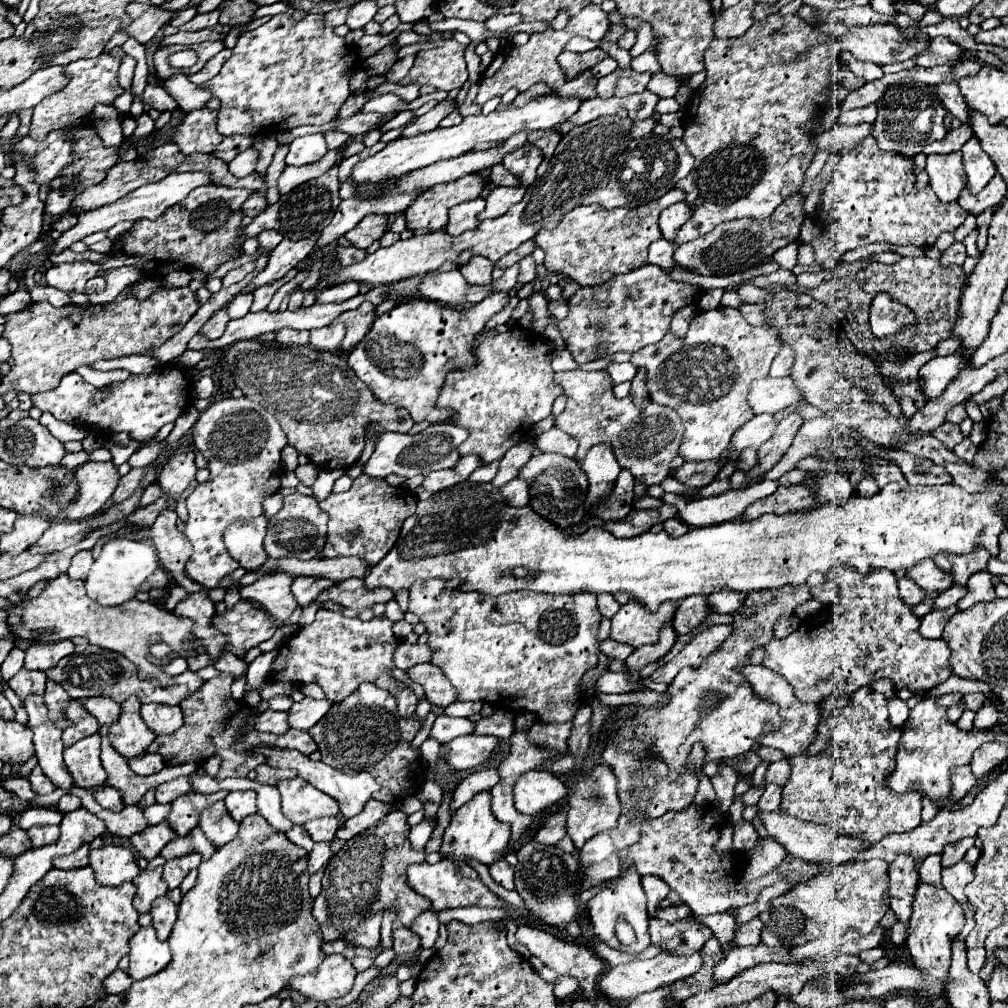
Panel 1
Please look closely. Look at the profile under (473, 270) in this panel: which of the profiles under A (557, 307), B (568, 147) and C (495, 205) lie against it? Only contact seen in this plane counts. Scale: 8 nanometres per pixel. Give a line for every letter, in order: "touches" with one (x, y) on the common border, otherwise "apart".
A: apart
B: touches (478, 255)
C: apart

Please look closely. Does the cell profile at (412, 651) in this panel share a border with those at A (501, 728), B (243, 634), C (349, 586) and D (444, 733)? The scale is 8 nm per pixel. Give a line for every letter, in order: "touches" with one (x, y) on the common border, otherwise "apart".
A: apart
B: apart
C: apart
D: apart

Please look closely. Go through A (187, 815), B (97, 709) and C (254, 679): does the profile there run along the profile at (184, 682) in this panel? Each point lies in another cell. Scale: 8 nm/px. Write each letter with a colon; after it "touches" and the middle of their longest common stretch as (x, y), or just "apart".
A: apart
B: touches (104, 696)
C: apart

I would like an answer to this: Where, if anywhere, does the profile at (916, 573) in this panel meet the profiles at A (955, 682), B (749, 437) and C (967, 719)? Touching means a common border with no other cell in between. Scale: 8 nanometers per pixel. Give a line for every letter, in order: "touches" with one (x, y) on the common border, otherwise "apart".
A: apart
B: apart
C: apart

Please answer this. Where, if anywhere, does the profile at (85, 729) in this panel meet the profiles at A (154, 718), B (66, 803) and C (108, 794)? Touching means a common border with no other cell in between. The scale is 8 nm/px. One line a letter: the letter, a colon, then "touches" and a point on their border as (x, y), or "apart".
A: apart
B: apart
C: apart

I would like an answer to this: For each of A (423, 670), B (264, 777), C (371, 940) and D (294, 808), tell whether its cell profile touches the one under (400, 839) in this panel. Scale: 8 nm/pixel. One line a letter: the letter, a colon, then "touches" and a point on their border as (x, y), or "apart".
A: apart
B: apart
C: touches (368, 916)
D: apart

